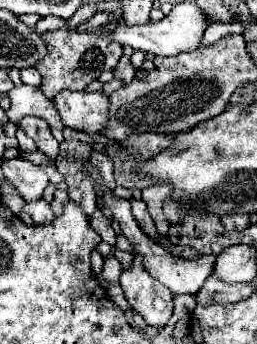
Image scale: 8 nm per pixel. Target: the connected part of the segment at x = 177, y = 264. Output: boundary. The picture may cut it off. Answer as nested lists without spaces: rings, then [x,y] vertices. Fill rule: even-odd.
[[[107,191],[107,193],[105,193],[105,205],[103,205],[103,207],[109,207],[111,213],[113,213],[113,217],[121,223],[121,231],[123,231],[123,235],[129,239],[129,243],[131,243],[131,247],[133,247],[133,255],[141,257],[141,259],[143,259],[143,267],[145,267],[155,279],[159,279],[165,287],[169,287],[173,295],[195,295],[195,293],[201,289],[203,281],[213,273],[215,255],[201,255],[201,257],[195,257],[195,259],[183,259],[183,257],[179,257],[179,255],[173,255],[169,249],[157,245],[155,241],[147,239],[147,235],[143,235],[143,231],[141,231],[139,225],[135,223],[135,217],[131,215],[131,205],[129,205],[129,201],[125,201],[125,199],[115,199],[115,197],[111,195],[111,191]]]

